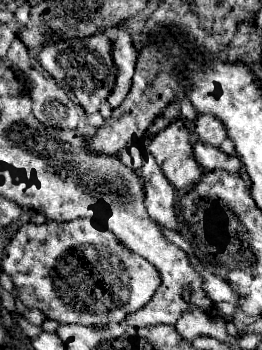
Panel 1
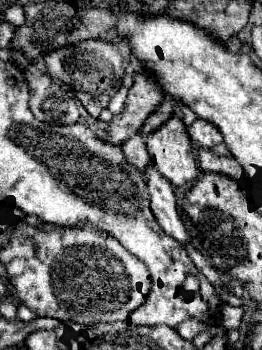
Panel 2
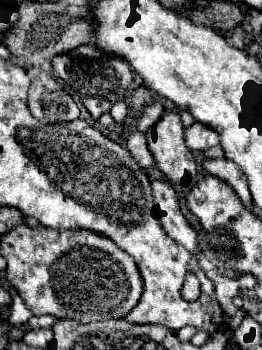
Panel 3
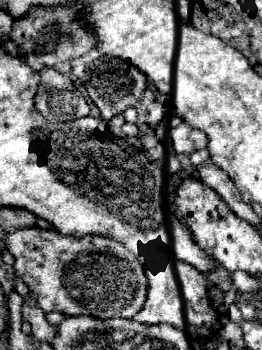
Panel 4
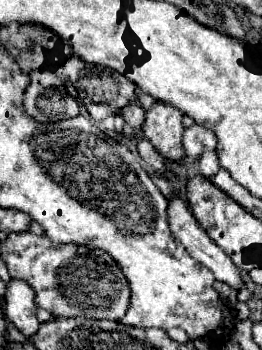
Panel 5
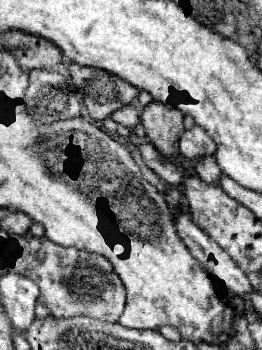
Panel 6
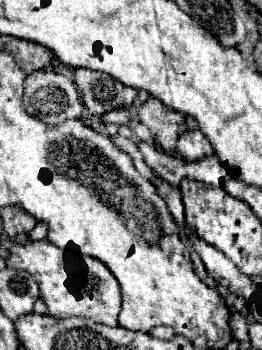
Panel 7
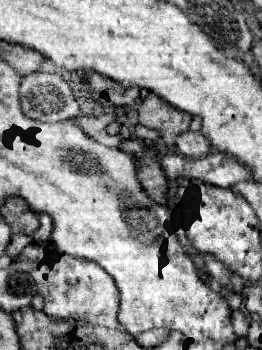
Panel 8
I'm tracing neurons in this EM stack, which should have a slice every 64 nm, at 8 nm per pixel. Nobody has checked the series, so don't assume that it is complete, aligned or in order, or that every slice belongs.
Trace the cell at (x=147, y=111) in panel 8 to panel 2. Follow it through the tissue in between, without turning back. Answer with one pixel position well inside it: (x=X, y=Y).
(x=171, y=150)

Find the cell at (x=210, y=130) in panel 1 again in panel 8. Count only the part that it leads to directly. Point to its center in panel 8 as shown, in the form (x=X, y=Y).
(x=193, y=145)

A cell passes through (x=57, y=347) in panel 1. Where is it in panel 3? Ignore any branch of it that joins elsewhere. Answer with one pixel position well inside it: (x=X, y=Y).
(x=38, y=338)

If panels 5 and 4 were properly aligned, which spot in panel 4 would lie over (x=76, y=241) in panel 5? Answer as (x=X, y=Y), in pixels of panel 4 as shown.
(x=91, y=240)

